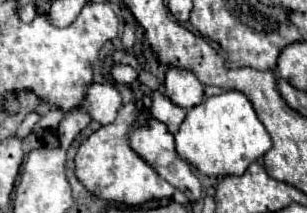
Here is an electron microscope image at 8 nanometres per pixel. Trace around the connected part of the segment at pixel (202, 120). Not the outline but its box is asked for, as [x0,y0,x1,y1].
[175,90,271,176]

